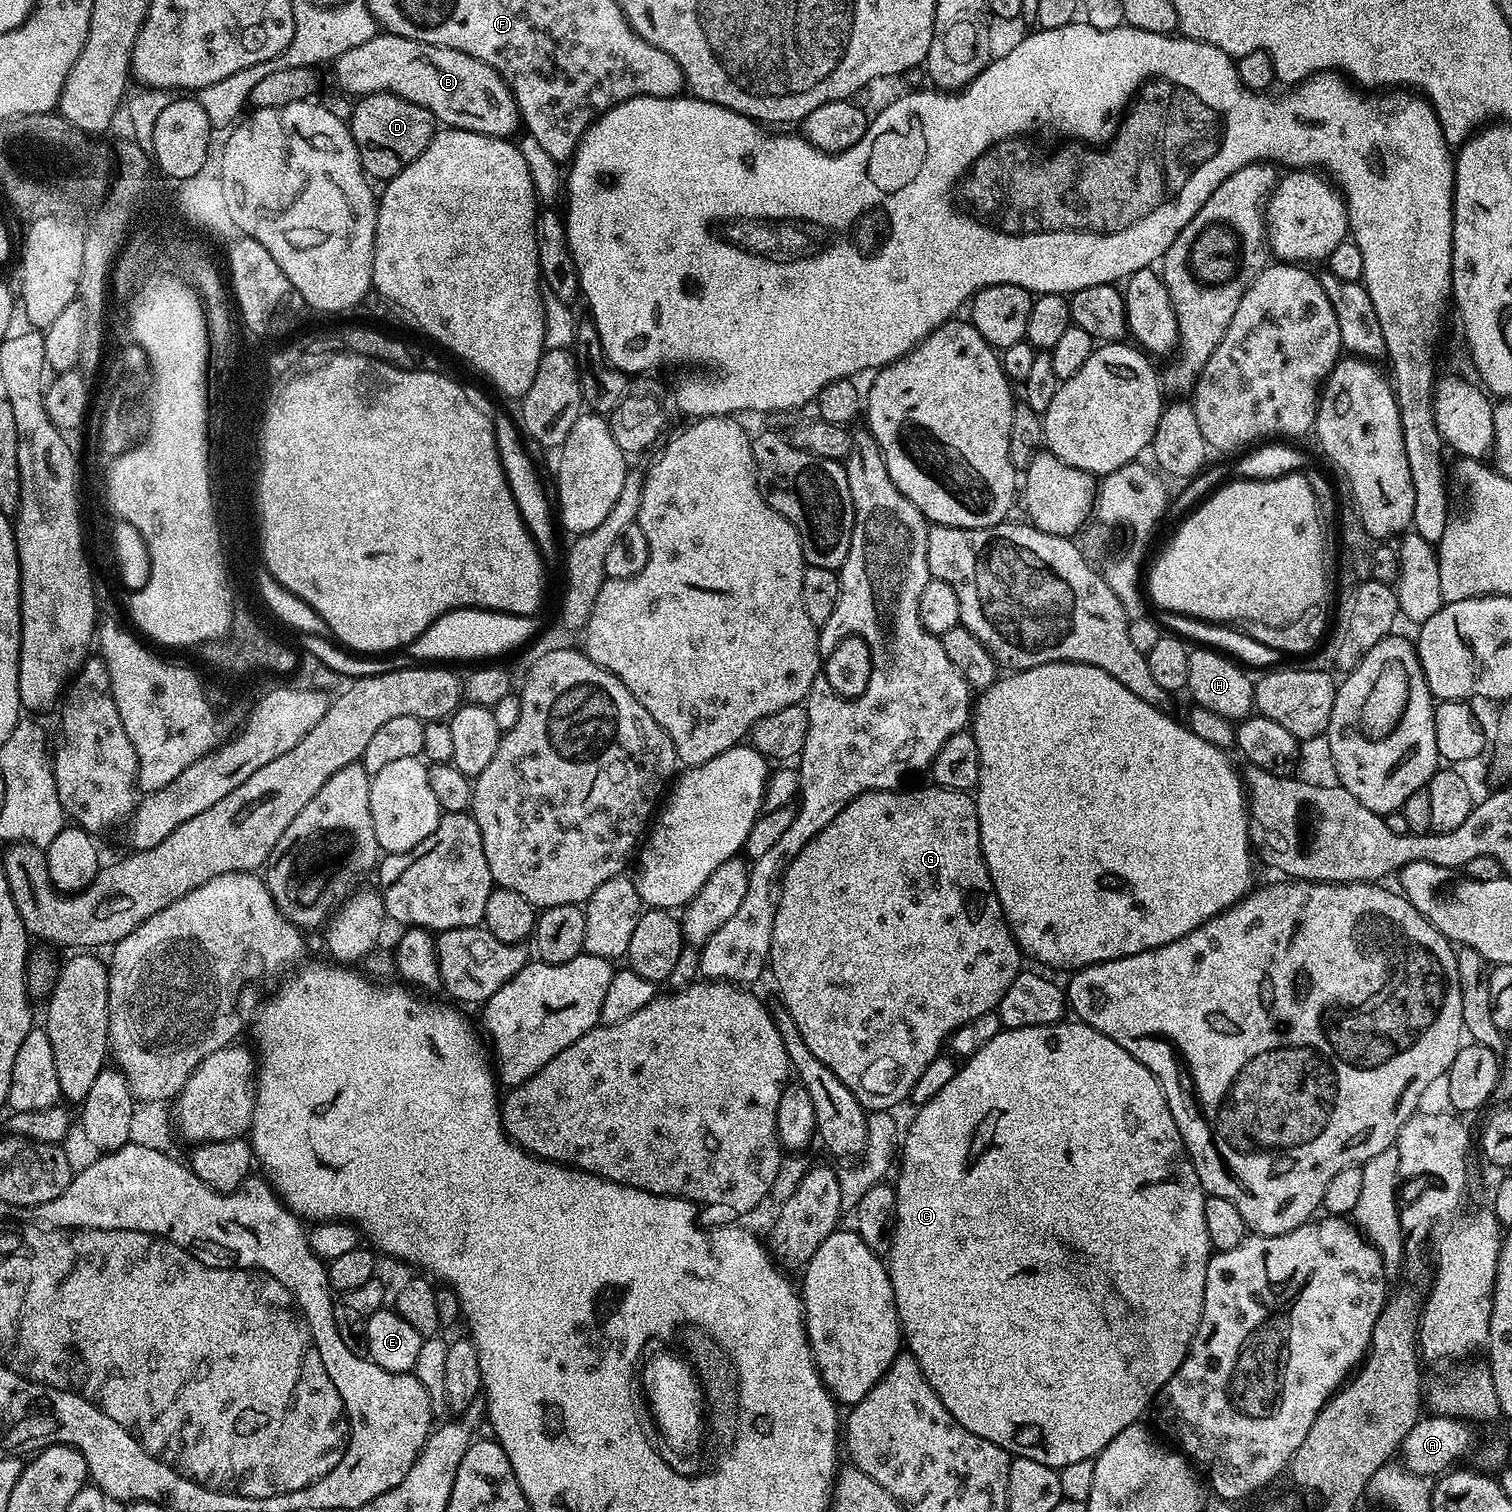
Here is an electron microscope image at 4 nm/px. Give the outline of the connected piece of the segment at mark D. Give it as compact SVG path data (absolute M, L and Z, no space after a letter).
M373 92L355 101L356 109L350 119L354 146L360 155L360 164L373 181L392 180L410 162L414 162L430 146L438 131L438 121L422 106L402 100L390 92Z

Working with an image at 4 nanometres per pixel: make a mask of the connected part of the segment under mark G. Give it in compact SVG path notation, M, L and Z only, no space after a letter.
M927 786L928 788L912 788L909 792L905 790L893 790L890 792L864 792L858 798L854 798L849 804L845 804L844 808L834 818L834 822L830 822L830 826L826 826L821 832L810 842L806 842L806 846L796 855L794 862L790 862L790 866L784 871L784 879L780 881L780 901L778 902L778 914L774 914L774 930L772 931L772 949L768 951L770 961L770 976L774 981L775 991L784 1008L794 1018L794 1023L798 1028L798 1032L802 1034L802 1041L806 1042L806 1046L810 1048L811 1054L818 1058L818 1062L822 1062L823 1066L828 1066L830 1070L838 1076L846 1089L854 1094L854 1098L858 1100L865 1110L872 1112L883 1112L885 1110L895 1109L895 1104L900 1104L903 1100L907 1101L912 1095L912 1087L914 1082L918 1082L918 1078L922 1078L922 1070L926 1070L926 1066L930 1066L930 1062L934 1062L936 1056L941 1055L943 1046L951 1037L956 1029L966 1026L966 1022L974 1022L974 1018L979 1018L981 1014L994 1012L999 1009L1002 994L1006 994L1006 990L1010 990L1010 982L1014 982L1014 978L1022 970L1022 953L1020 947L1016 945L1016 940L1012 936L1012 931L1008 929L1008 923L1004 917L1002 906L998 902L998 894L992 888L992 879L986 870L986 862L984 855L980 849L980 831L978 830L978 814L976 813L976 801L968 792L955 792L953 788L942 788L939 786Z

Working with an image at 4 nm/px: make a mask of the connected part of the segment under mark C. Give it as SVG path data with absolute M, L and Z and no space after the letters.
M1061 1022L1047 1024L1046 1026L1026 1026L1025 1028L1004 1028L997 1036L990 1038L976 1051L973 1056L967 1057L957 1067L954 1078L930 1098L930 1102L919 1105L915 1109L916 1117L908 1128L908 1133L903 1133L902 1147L898 1152L898 1168L900 1173L894 1179L896 1190L896 1223L892 1225L892 1239L886 1253L886 1267L888 1277L894 1290L896 1313L900 1319L900 1331L907 1351L918 1362L926 1382L938 1394L942 1406L956 1421L970 1434L978 1434L978 1438L986 1438L986 1442L994 1442L999 1448L1013 1457L1021 1456L1040 1462L1044 1466L1057 1470L1070 1466L1073 1462L1091 1460L1100 1455L1100 1451L1110 1443L1115 1436L1126 1426L1137 1423L1144 1411L1153 1407L1154 1401L1161 1390L1170 1382L1170 1378L1182 1366L1186 1354L1192 1345L1194 1334L1200 1325L1202 1310L1204 1309L1204 1291L1206 1290L1206 1266L1208 1260L1214 1255L1210 1238L1206 1234L1206 1210L1204 1201L1206 1193L1200 1184L1198 1174L1192 1165L1192 1159L1184 1149L1182 1138L1178 1134L1178 1126L1174 1126L1174 1118L1170 1114L1170 1106L1166 1102L1166 1094L1157 1082L1156 1075L1146 1063L1139 1064L1133 1053L1128 1052L1118 1042L1114 1042L1106 1034L1094 1030L1089 1024L1083 1022Z

